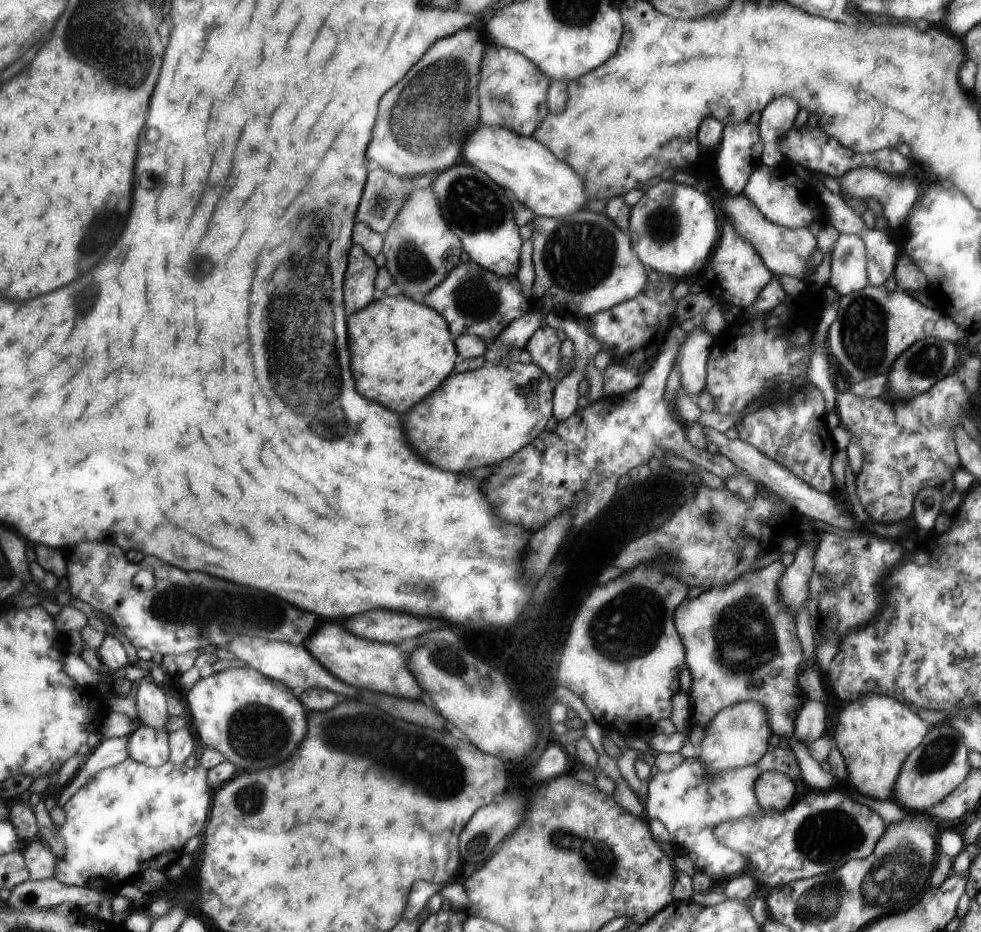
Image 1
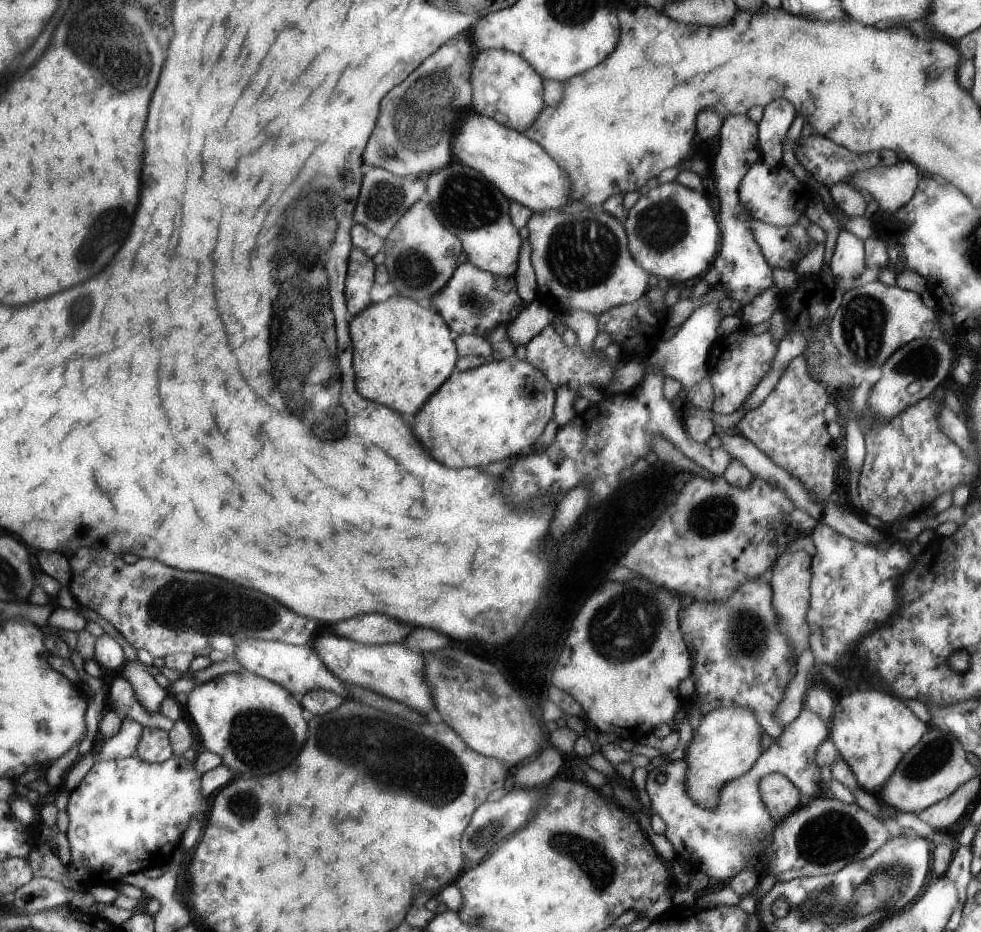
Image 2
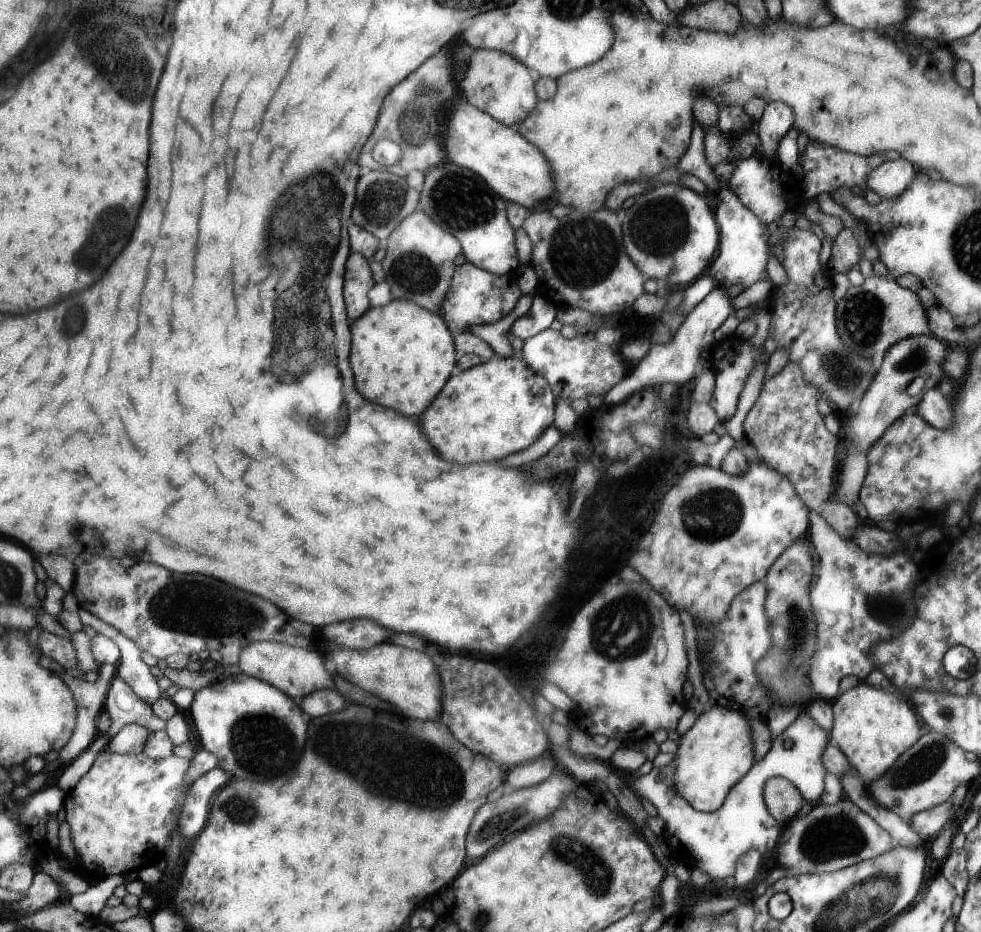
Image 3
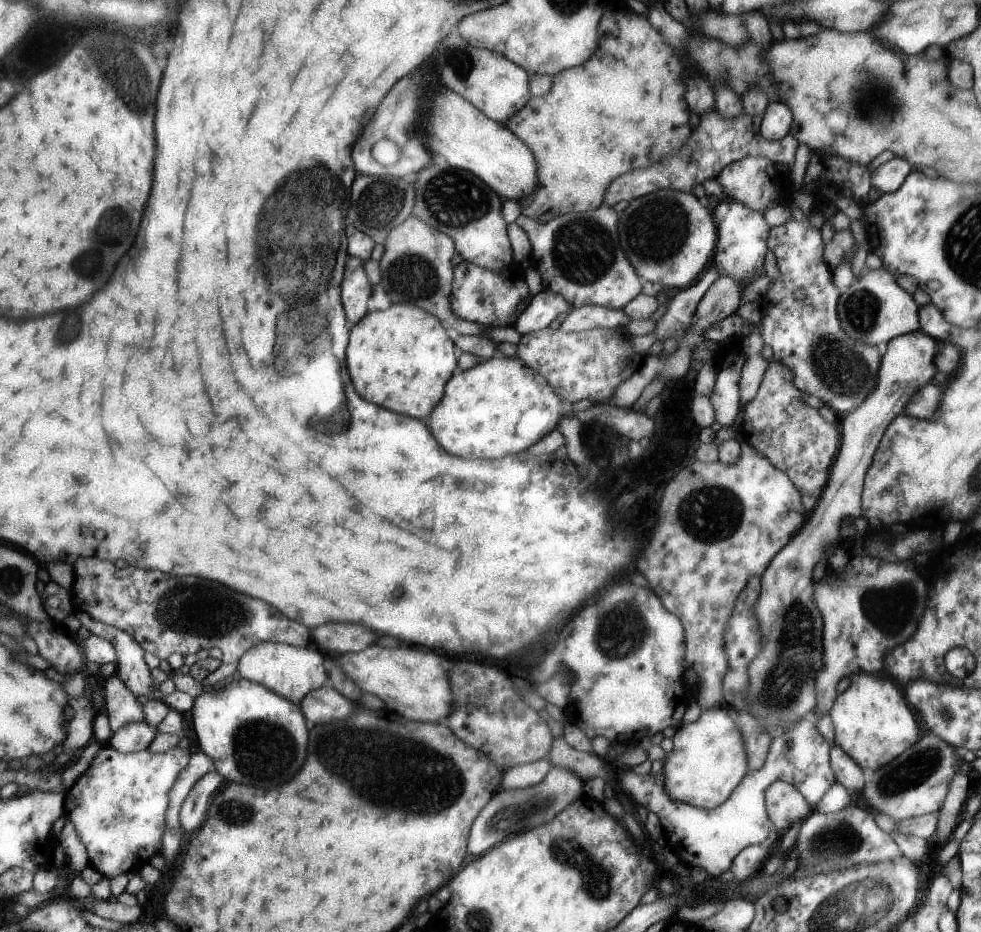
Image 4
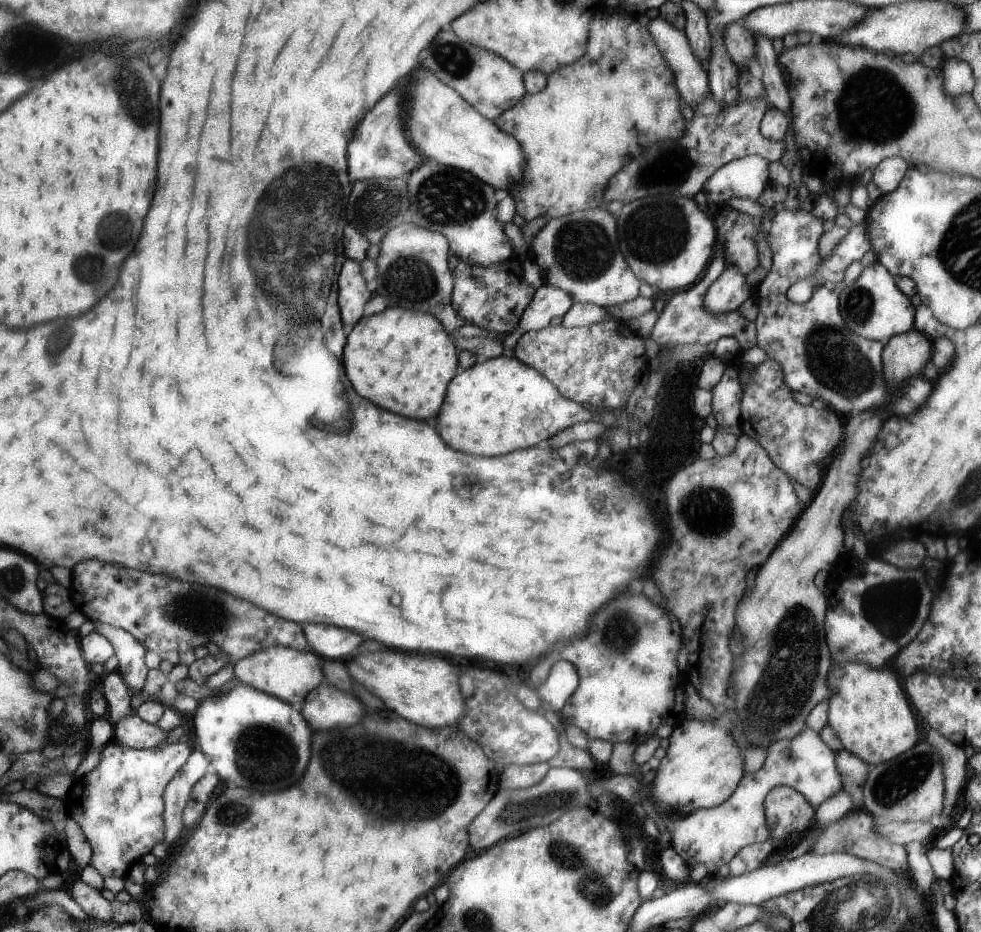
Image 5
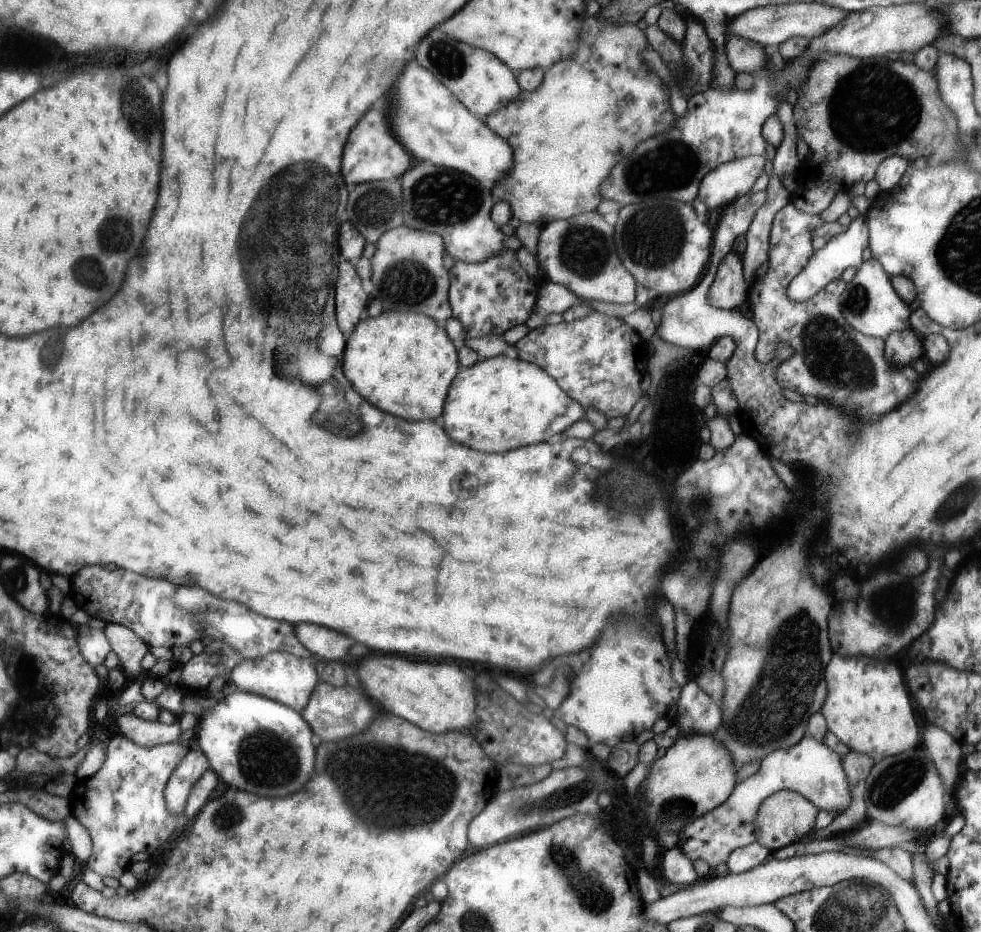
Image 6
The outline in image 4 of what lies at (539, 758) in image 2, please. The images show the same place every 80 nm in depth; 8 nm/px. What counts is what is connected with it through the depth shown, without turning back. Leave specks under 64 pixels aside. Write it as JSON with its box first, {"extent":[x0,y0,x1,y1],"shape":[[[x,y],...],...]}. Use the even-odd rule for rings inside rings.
{"extent":[501,757,550,790],"shape":[[[541,757],[524,765],[510,766],[505,769],[504,776],[501,777],[501,786],[506,790],[536,785],[545,778],[550,765],[546,757]]]}

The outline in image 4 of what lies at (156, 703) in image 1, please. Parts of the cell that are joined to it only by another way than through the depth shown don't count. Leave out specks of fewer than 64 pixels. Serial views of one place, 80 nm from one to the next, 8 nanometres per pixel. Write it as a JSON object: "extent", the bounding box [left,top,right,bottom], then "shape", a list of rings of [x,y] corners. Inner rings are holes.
{"extent":[80,612,156,696],"shape":[[[83,612],[80,621],[93,635],[109,639],[118,652],[117,674],[125,681],[135,696],[151,696],[156,686],[152,669],[145,662],[145,649],[128,632],[113,625],[95,620]]]}

